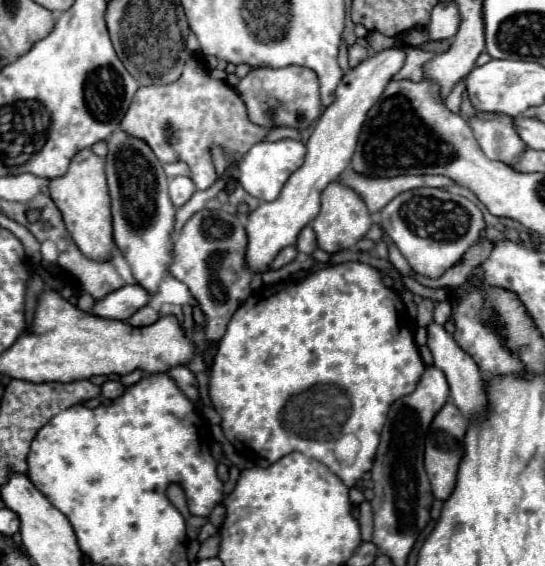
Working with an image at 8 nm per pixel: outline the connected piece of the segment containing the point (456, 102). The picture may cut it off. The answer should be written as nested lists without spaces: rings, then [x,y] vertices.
[[[460,81],[460,83],[456,85],[456,89],[450,93],[450,97],[448,97],[448,99],[446,99],[446,103],[444,103],[452,113],[460,113],[462,93],[464,93],[464,81]]]

